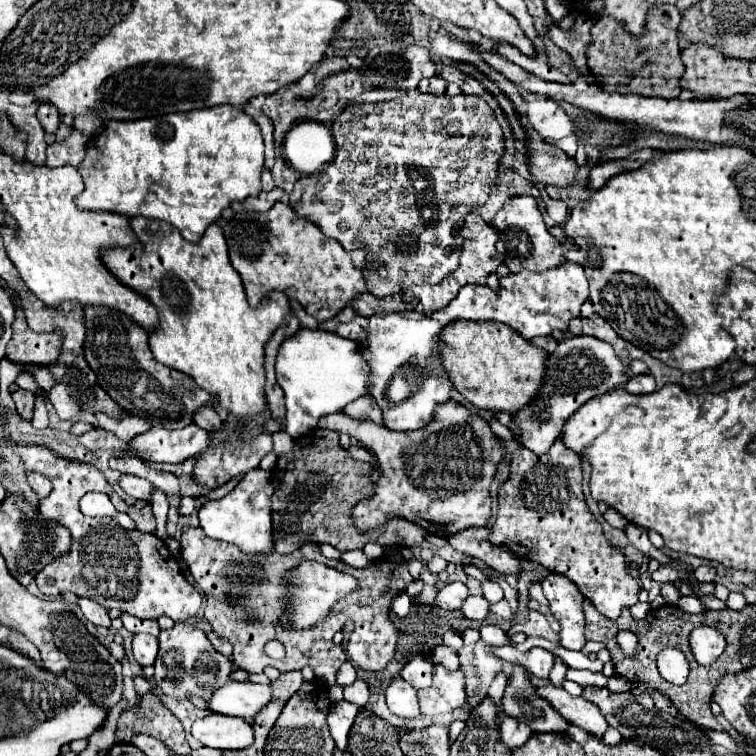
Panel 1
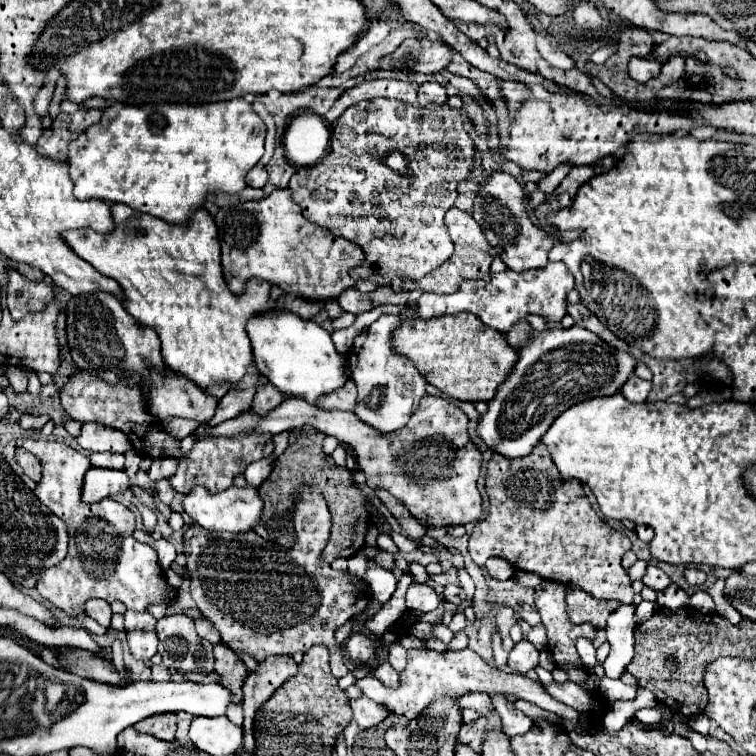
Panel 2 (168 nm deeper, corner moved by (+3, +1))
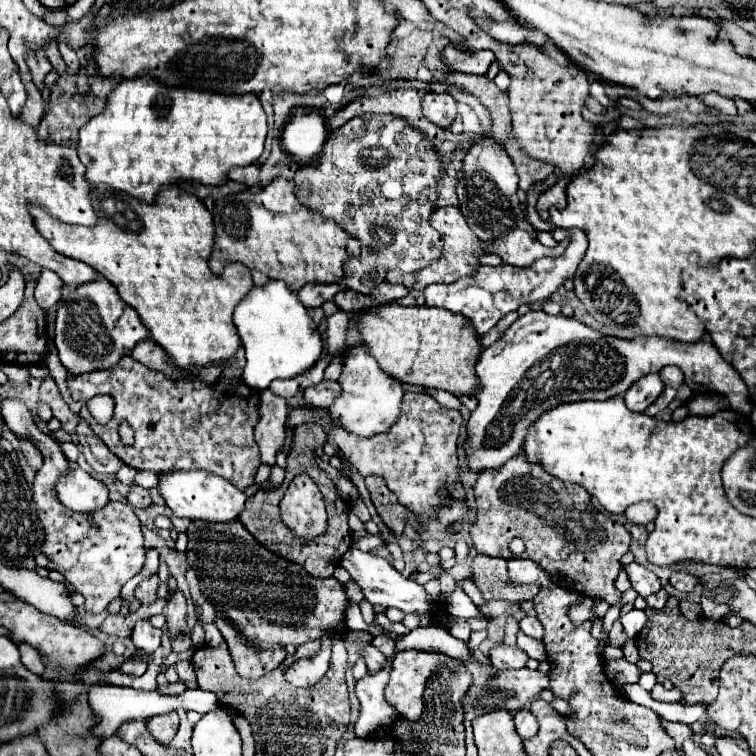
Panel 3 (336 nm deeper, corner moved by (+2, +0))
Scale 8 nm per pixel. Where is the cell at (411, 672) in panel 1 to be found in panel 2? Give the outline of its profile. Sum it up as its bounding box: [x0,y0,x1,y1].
[388,643,408,673]

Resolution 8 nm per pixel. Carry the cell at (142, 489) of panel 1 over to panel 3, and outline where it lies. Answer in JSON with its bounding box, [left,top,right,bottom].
[55,466,109,512]

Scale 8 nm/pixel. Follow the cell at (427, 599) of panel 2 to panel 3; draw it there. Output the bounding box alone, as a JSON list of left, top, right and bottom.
[339,548,435,614]

